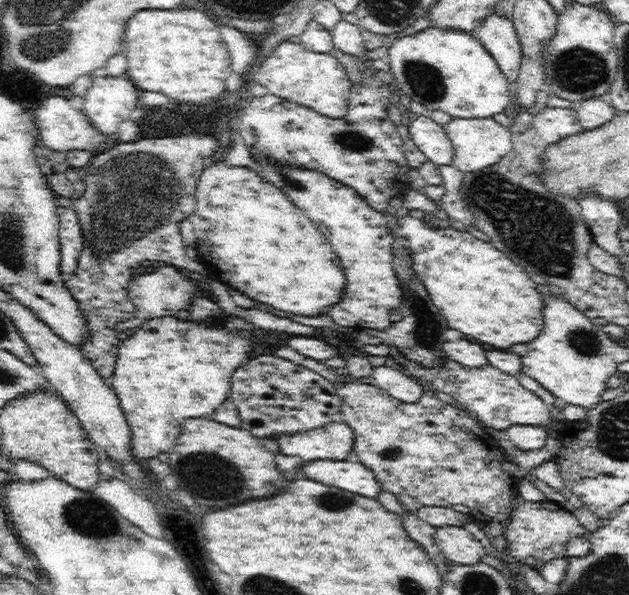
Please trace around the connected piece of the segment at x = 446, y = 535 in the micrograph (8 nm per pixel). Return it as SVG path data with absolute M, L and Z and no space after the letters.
M460 525L437 527L434 540L444 558L456 564L473 565L485 555L483 544Z

